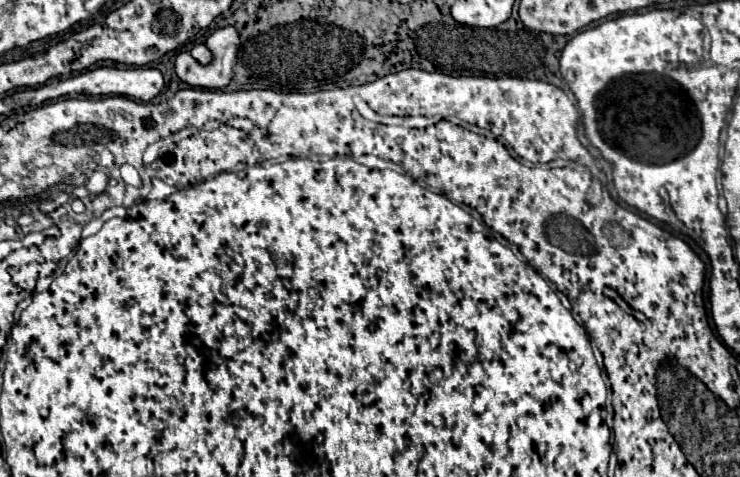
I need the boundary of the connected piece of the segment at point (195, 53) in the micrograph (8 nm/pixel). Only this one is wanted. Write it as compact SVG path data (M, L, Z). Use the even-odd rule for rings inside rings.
M197 44L197 46L193 46L191 56L193 56L199 64L209 64L209 62L213 60L213 54L209 52L209 48L207 48L205 44Z

